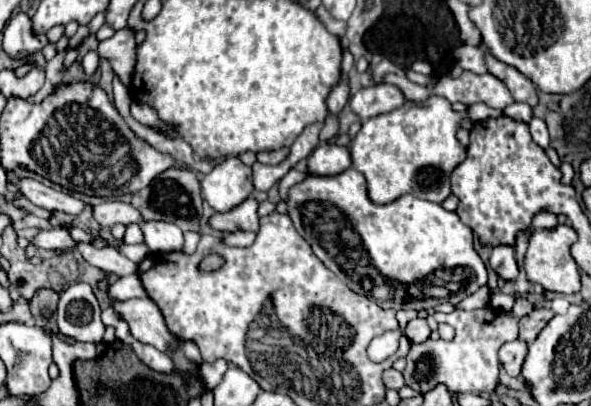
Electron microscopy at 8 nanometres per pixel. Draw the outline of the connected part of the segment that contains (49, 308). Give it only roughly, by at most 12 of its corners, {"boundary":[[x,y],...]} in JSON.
{"boundary":[[38,290],[30,300],[34,322],[64,342],[56,326],[58,292]]}

